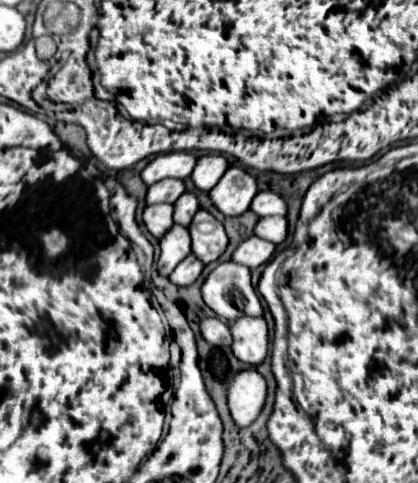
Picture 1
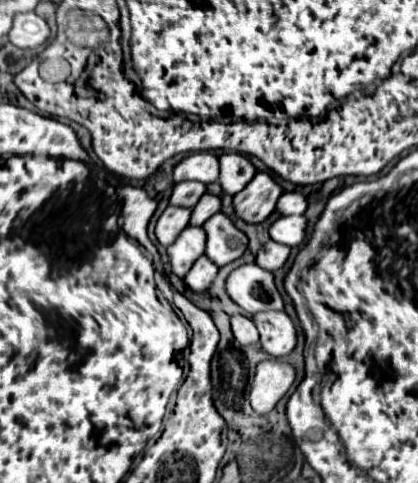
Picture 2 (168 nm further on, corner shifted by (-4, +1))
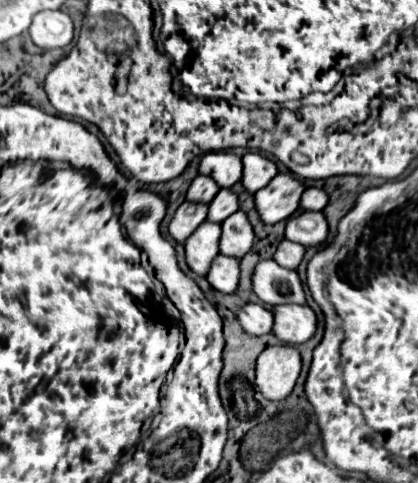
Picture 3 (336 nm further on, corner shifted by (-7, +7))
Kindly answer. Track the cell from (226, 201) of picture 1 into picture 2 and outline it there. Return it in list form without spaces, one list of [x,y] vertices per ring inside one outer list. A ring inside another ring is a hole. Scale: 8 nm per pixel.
[[[257,172],[249,186],[233,196],[233,210],[245,222],[263,222],[275,210],[275,202],[281,192],[281,186],[275,184],[267,172]]]

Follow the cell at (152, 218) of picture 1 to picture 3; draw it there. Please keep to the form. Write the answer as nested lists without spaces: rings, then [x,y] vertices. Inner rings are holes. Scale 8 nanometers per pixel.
[[[184,202],[178,210],[176,210],[176,216],[172,218],[170,222],[170,234],[176,242],[184,244],[192,232],[206,220],[206,214],[208,214],[208,206],[206,204],[198,204],[198,202]]]

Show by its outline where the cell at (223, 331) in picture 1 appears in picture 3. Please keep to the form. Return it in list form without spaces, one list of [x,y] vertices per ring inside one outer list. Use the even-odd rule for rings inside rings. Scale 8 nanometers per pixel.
[[[246,304],[240,308],[238,312],[240,324],[248,334],[260,336],[260,334],[268,334],[274,326],[274,316],[268,308],[260,306],[260,304]]]

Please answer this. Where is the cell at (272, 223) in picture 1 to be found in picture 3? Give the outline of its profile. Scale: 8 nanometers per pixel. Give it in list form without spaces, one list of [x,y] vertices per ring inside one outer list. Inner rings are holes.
[[[300,212],[288,220],[286,238],[302,246],[320,246],[328,238],[328,222],[322,212]]]

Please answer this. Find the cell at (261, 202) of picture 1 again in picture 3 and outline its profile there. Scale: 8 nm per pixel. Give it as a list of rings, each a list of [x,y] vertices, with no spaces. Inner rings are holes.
[[[306,188],[300,200],[302,210],[322,210],[324,204],[328,204],[328,194],[320,188]]]

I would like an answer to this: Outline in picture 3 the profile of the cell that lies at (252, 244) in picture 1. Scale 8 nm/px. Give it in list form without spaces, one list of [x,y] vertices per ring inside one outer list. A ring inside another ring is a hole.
[[[282,240],[276,254],[274,254],[274,260],[284,266],[284,268],[290,268],[290,270],[296,270],[302,262],[306,254],[306,248],[296,244],[296,242],[290,242],[290,240]]]

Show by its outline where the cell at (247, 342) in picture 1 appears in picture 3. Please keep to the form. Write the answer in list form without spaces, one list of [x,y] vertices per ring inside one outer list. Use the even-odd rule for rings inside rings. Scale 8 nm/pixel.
[[[284,304],[274,308],[274,334],[280,342],[296,346],[310,340],[316,332],[318,320],[310,306]]]

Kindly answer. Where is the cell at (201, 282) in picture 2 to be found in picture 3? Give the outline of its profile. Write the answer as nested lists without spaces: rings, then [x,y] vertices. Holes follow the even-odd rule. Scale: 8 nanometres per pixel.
[[[218,254],[206,278],[214,286],[214,290],[224,294],[234,294],[240,282],[240,258]]]

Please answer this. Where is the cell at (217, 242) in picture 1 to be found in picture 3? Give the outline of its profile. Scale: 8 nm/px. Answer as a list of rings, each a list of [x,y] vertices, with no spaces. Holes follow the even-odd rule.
[[[238,210],[228,220],[222,222],[222,240],[220,240],[222,254],[242,258],[252,248],[252,242],[254,242],[254,230],[244,212]]]

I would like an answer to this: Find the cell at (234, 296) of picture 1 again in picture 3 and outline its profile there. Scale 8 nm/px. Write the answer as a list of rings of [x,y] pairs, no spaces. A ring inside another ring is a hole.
[[[262,260],[252,278],[254,292],[270,306],[306,304],[304,286],[296,270],[282,268],[274,260]]]

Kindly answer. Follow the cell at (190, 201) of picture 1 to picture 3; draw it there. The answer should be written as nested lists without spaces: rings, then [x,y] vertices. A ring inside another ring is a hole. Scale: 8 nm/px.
[[[220,190],[216,194],[216,198],[210,202],[210,210],[208,210],[208,220],[210,222],[218,222],[222,224],[230,214],[234,214],[238,210],[238,196],[232,190]]]

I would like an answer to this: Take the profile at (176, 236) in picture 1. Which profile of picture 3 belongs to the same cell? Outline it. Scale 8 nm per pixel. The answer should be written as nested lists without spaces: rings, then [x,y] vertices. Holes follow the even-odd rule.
[[[206,220],[186,240],[186,262],[196,274],[200,274],[200,276],[208,274],[208,268],[210,268],[212,260],[220,254],[220,248],[218,248],[220,234],[222,234],[220,224],[214,224],[214,222]]]

